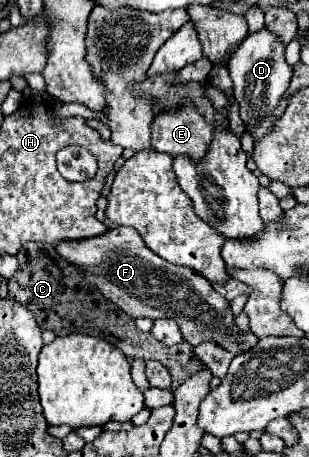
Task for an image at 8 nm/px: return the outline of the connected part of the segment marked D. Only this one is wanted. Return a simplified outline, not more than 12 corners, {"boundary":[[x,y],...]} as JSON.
{"boundary":[[263,28],[227,70],[241,120],[259,142],[291,82],[285,46]]}

